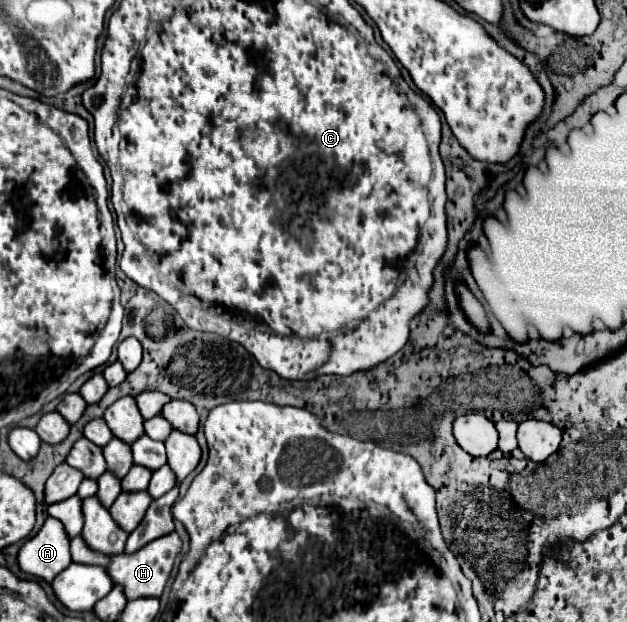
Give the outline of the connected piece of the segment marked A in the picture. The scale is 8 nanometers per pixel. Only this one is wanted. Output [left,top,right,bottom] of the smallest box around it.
[17,516,71,582]

